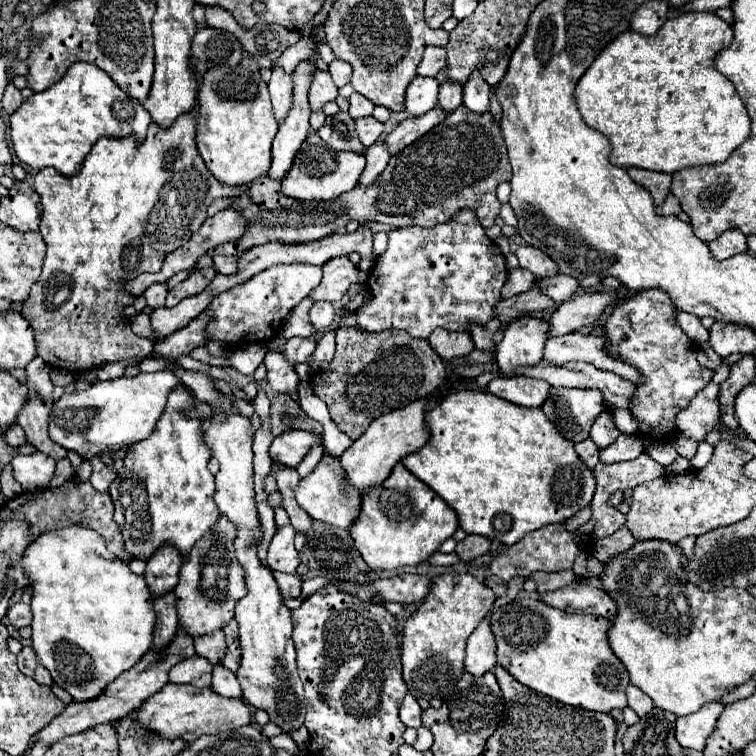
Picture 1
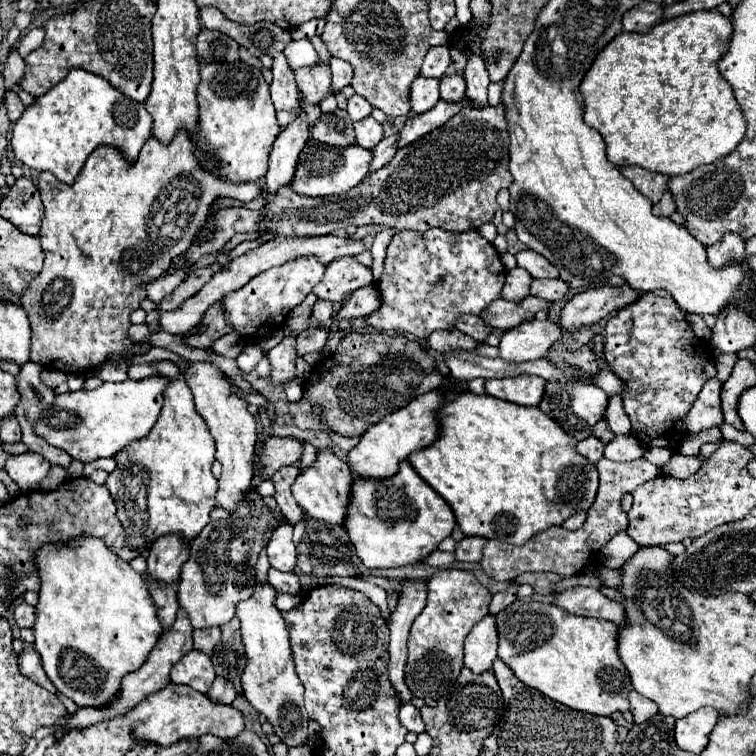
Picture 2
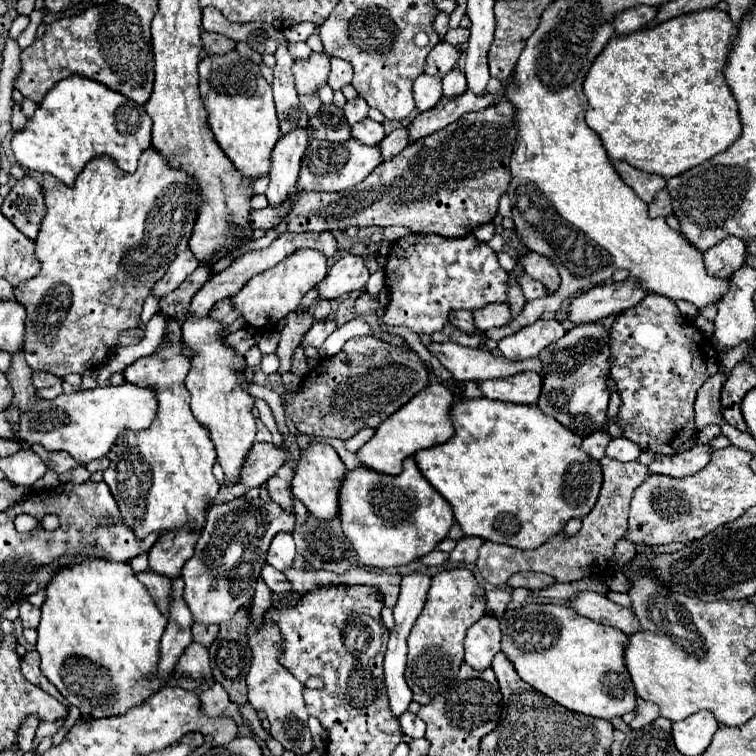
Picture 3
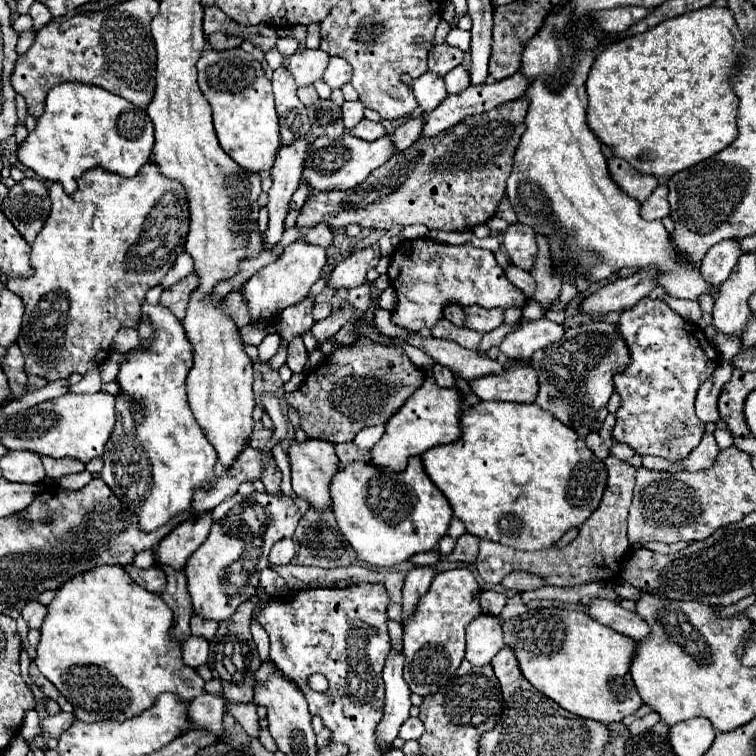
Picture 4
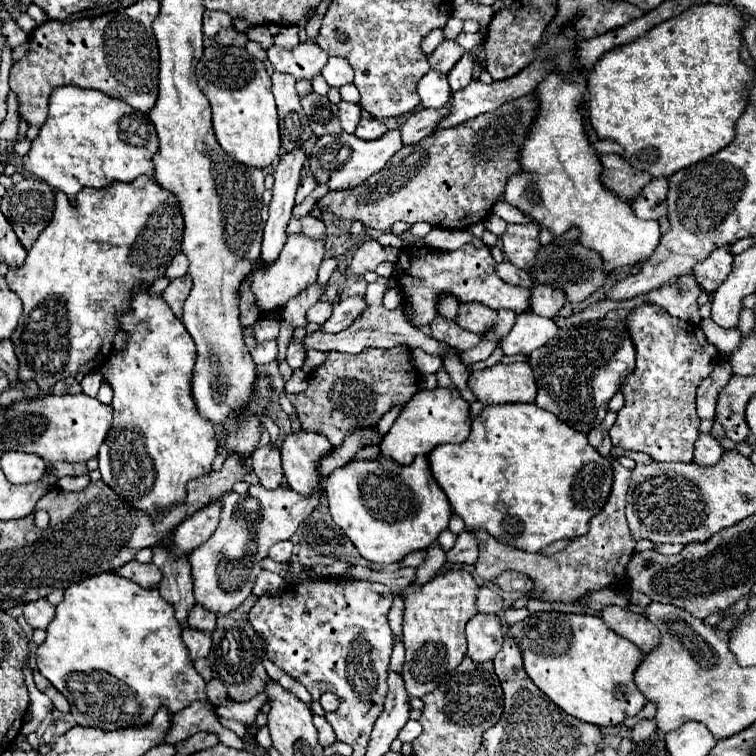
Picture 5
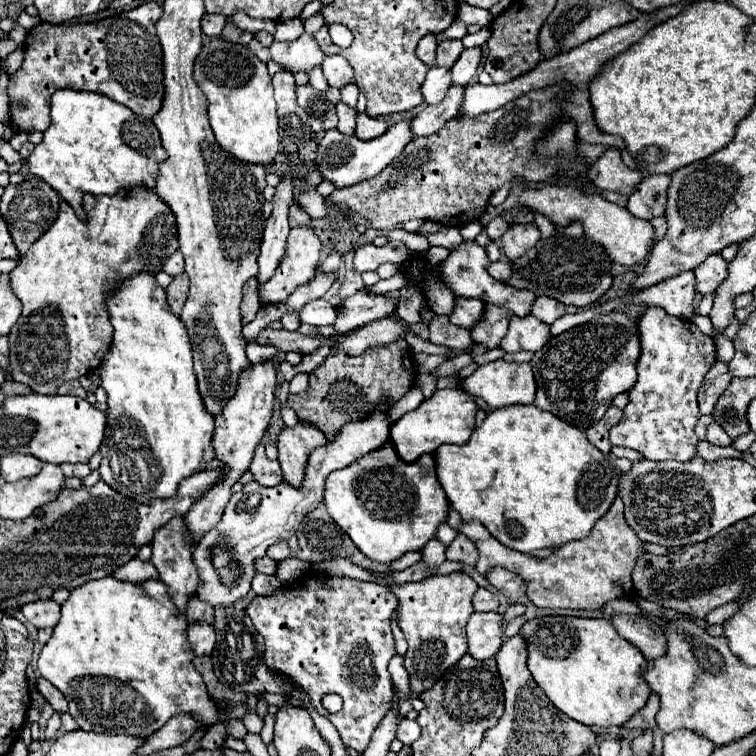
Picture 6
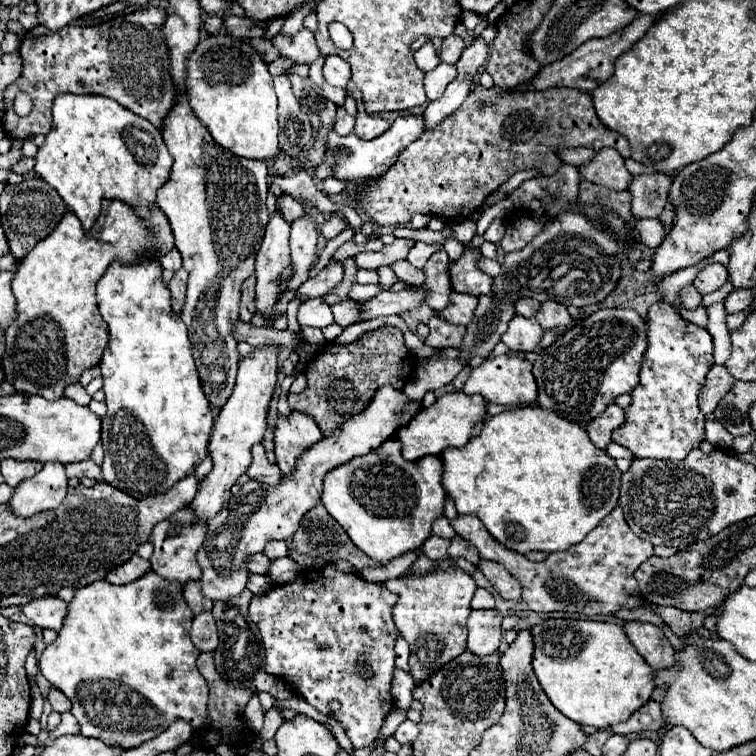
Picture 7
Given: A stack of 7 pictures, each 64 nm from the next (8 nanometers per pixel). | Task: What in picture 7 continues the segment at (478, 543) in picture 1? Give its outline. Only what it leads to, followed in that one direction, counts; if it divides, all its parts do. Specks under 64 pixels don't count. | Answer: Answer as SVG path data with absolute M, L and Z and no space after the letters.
M454 536L452 538L452 544L448 548L448 554L452 558L466 558L472 564L478 564L478 560L480 560L476 548L472 544L468 544L468 540L464 540L462 536Z

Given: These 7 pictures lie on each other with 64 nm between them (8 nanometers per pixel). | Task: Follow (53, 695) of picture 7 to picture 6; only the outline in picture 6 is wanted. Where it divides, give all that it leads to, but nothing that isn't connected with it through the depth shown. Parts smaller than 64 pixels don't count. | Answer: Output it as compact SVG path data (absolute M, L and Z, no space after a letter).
M40 678L38 680L38 692L48 700L48 704L56 710L56 712L68 712L68 700L64 698L64 694L56 688L56 686L52 686L48 680L44 680L44 678Z

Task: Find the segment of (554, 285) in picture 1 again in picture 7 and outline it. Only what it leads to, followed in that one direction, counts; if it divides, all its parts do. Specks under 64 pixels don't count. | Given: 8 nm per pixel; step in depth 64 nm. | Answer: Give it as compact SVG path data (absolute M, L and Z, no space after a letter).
M480 256L480 260L476 262L476 266L478 266L478 270L482 270L484 274L488 274L488 276L500 276L500 270L502 270L502 266L496 262L496 260L490 260L490 258L484 258L484 256Z

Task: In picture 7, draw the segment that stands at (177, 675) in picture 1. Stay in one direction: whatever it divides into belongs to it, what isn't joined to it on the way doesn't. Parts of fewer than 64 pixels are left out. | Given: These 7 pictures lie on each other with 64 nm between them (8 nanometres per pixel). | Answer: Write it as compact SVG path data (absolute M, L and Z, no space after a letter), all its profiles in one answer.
M202 612L200 616L194 616L190 638L200 652L210 652L218 646L218 628L212 612Z

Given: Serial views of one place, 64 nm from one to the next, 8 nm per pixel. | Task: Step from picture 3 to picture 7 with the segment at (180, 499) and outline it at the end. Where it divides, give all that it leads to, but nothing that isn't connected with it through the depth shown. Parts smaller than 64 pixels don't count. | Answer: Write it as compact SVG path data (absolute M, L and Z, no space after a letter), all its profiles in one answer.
M142 258L130 266L110 264L104 278L96 284L98 310L108 326L108 346L100 360L108 412L102 418L104 480L128 496L144 498L164 494L174 482L190 476L208 456L208 440L214 424L210 402L204 396L200 376L192 358L186 324L172 310L170 290L162 280L162 266L156 258Z

